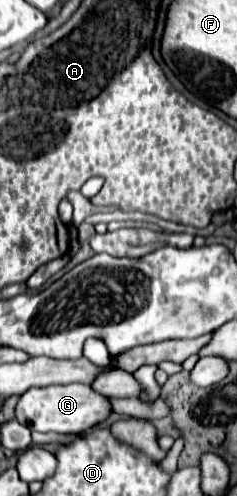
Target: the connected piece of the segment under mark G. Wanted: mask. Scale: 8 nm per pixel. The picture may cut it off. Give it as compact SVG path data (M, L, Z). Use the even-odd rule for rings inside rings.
M66 383L66 385L48 385L48 387L34 387L28 389L18 405L16 405L16 419L26 425L30 431L56 431L56 433L84 433L100 423L104 423L112 415L110 399L92 391L90 385L82 383Z

